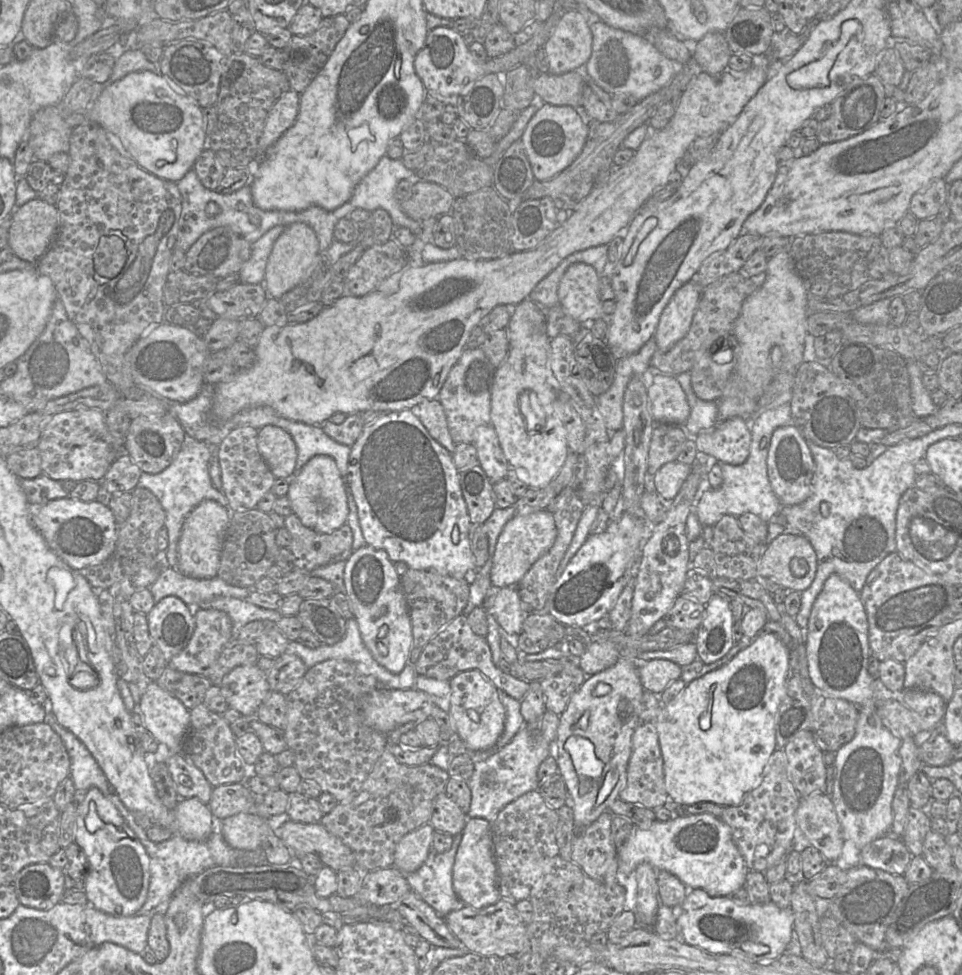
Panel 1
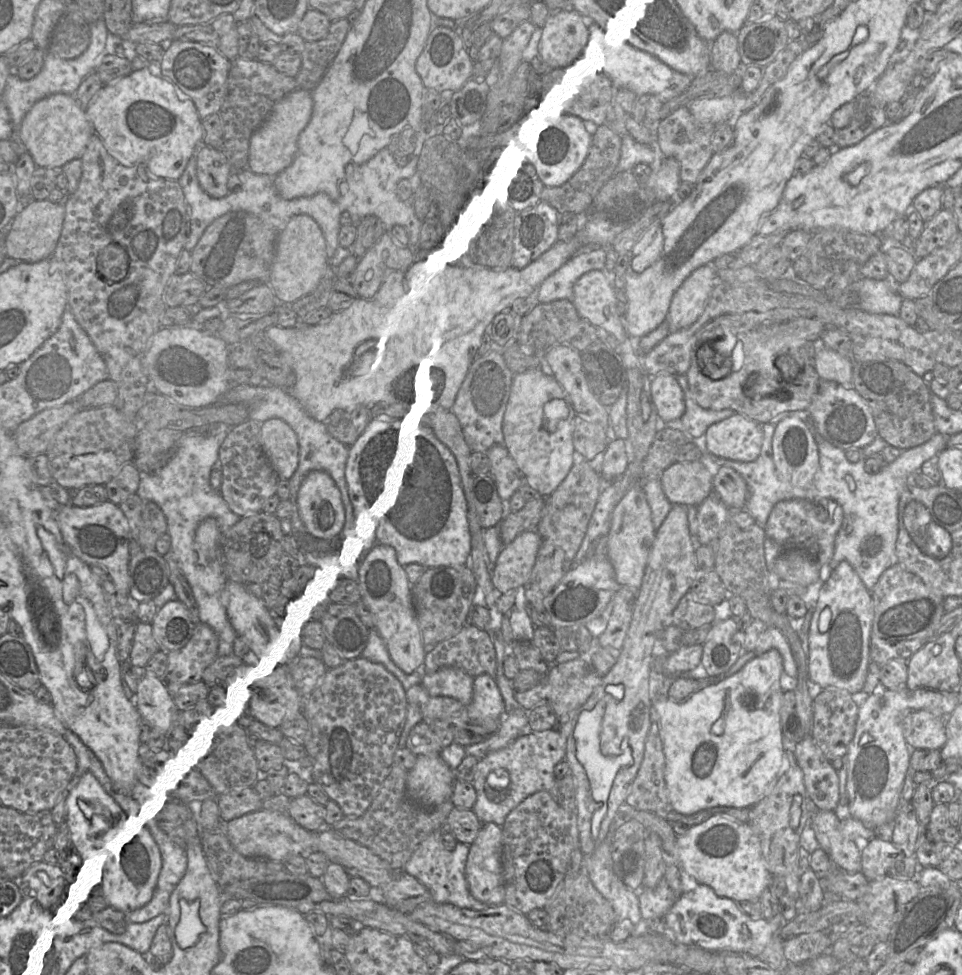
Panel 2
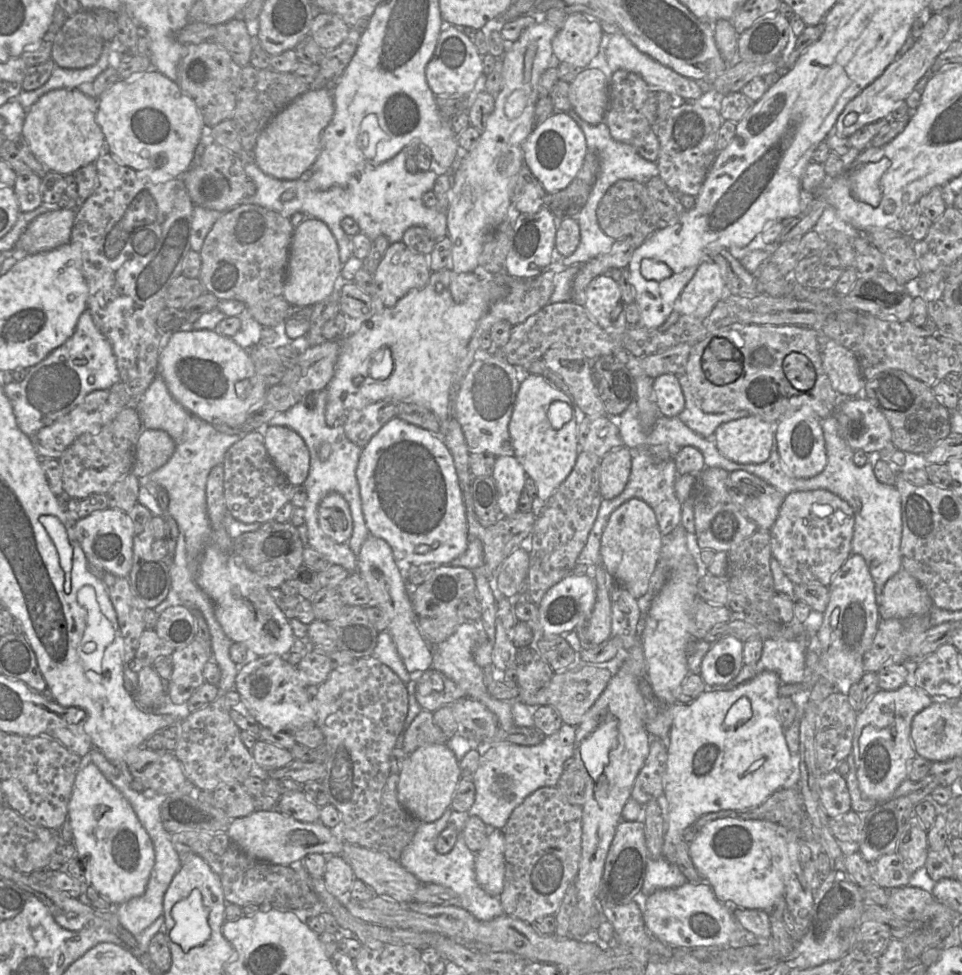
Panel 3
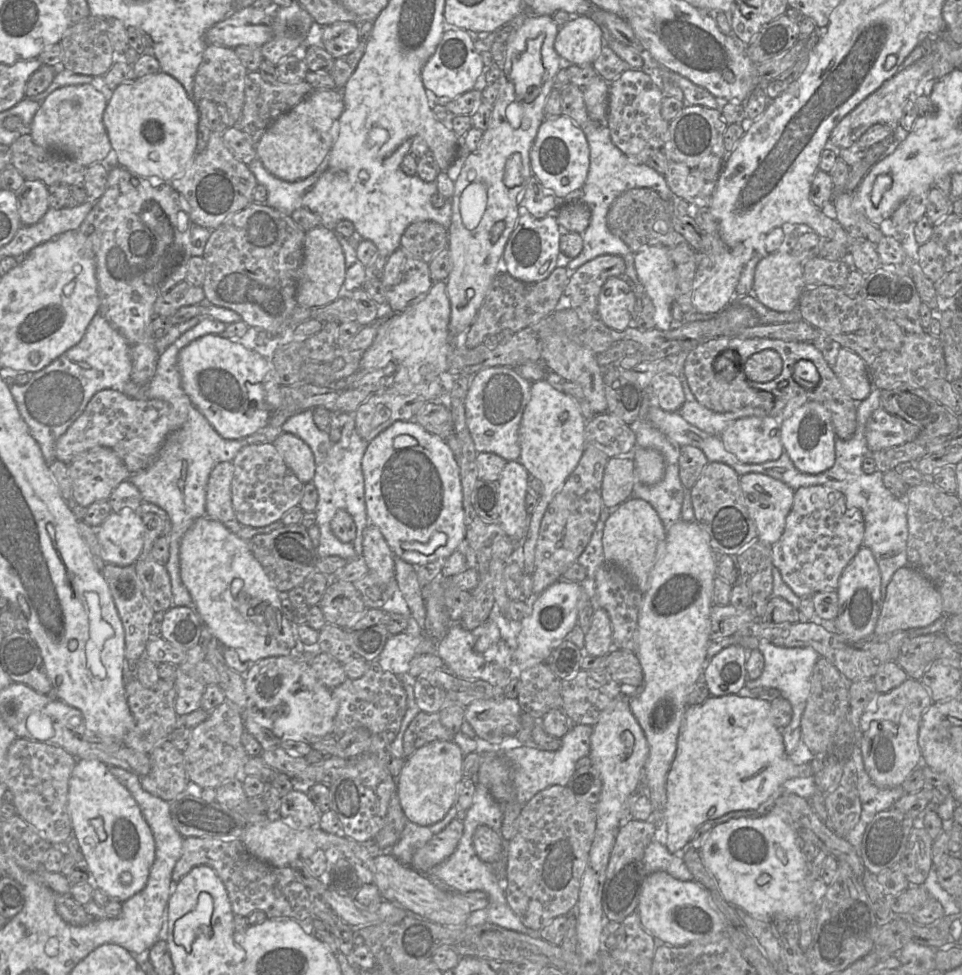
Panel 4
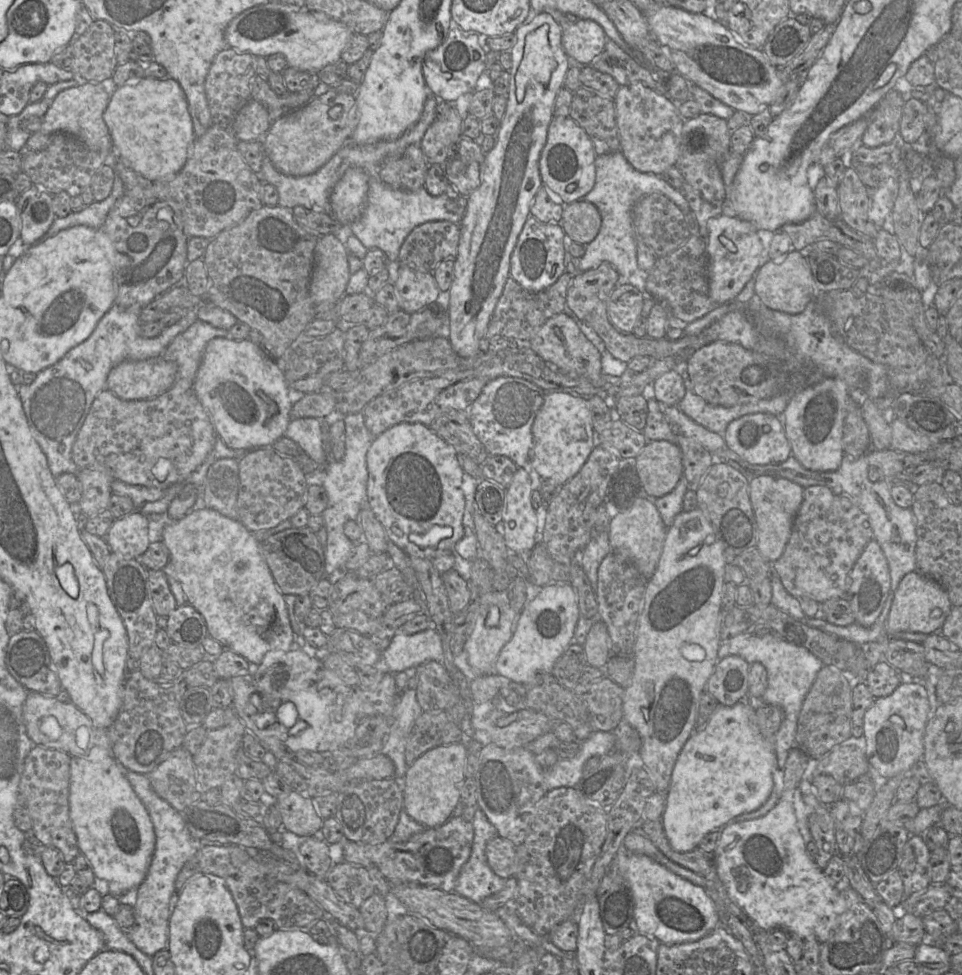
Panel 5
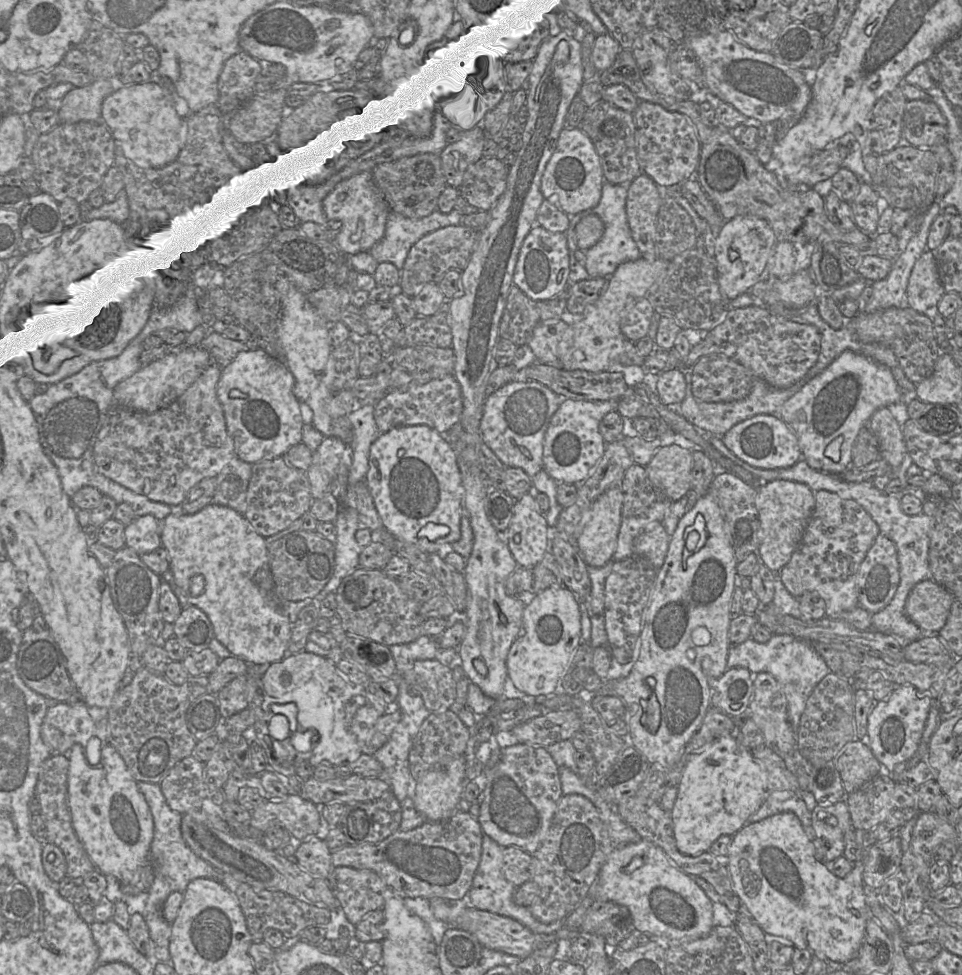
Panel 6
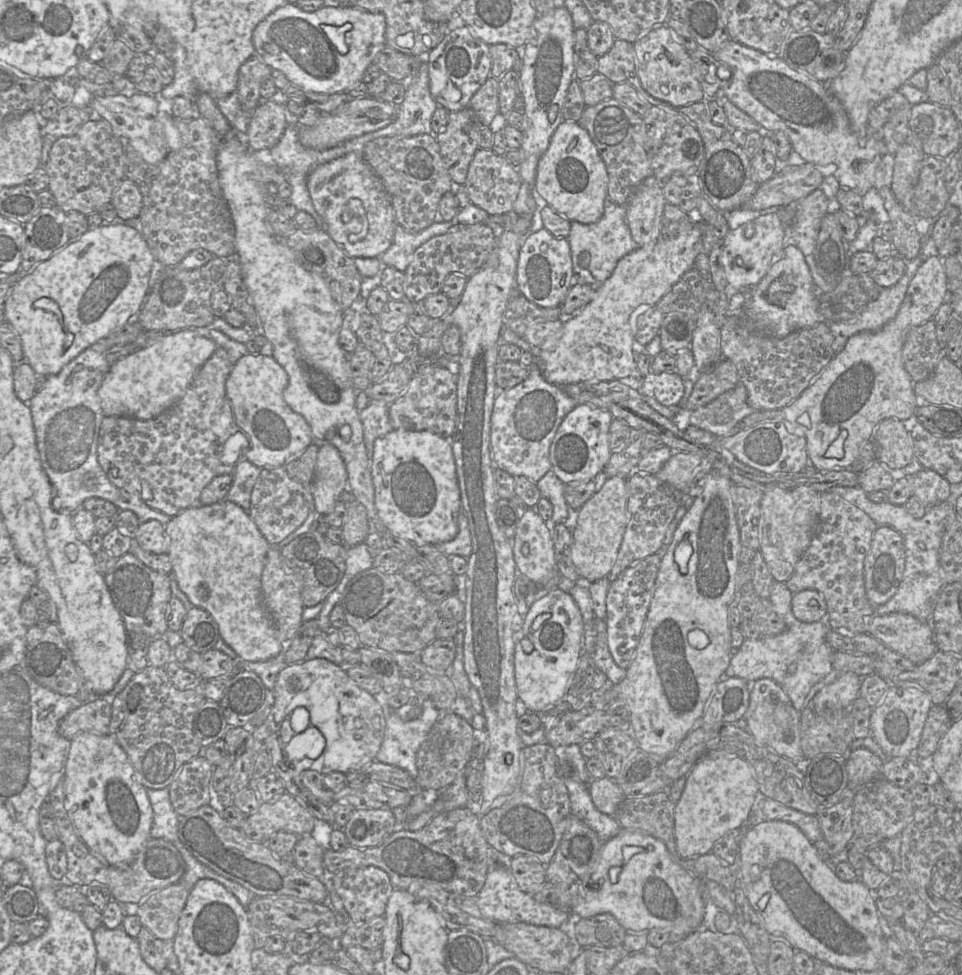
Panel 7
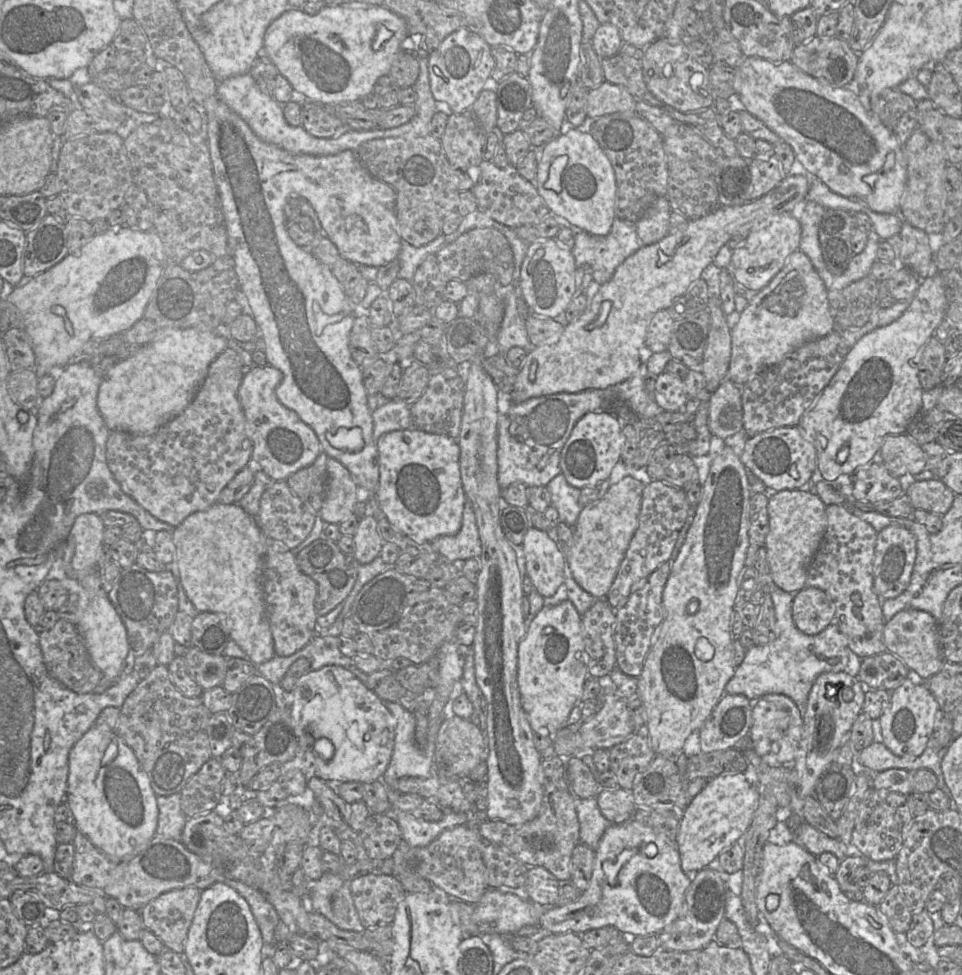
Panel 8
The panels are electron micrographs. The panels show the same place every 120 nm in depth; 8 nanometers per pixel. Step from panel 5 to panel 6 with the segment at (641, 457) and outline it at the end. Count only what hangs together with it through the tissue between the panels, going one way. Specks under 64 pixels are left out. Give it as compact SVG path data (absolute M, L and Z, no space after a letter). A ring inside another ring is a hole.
M677 444L660 447L645 470L653 487L671 501L691 490L692 451Z

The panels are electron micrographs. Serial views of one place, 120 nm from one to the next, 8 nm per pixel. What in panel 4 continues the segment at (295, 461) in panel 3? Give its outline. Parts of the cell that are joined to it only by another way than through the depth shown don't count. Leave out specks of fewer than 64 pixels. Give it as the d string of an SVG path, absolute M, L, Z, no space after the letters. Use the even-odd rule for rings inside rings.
M282 432L272 443L285 464L304 484L315 474L315 461L310 447L294 434Z

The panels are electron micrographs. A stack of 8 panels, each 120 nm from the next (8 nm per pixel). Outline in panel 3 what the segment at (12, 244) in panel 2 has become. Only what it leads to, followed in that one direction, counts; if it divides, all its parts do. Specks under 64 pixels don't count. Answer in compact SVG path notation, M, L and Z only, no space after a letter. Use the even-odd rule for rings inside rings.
M60 208L37 216L30 222L15 244L14 251L17 254L13 257L24 257L26 255L47 252L69 243L75 219L75 211L69 208Z

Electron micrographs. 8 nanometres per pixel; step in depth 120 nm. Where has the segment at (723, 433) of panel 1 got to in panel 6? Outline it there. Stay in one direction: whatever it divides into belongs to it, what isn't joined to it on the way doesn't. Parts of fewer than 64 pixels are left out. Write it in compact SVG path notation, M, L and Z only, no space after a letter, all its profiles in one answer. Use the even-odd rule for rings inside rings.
M756 415L738 423L721 439L738 458L759 469L789 468L802 459L796 435L780 417L774 415Z

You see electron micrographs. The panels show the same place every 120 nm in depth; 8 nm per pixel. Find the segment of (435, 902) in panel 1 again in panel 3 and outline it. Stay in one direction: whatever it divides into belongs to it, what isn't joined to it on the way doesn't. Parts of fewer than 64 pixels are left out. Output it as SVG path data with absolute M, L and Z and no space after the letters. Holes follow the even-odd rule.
M449 807L444 814L431 823L419 822L411 842L401 853L398 860L400 865L414 875L421 884L437 884L451 888L458 894L461 907L481 921L489 921L504 913L499 897L487 894L477 883L475 876L475 854L467 847L463 833L460 831L456 843L447 854L439 854L435 850L436 841L440 833L448 826L452 813Z

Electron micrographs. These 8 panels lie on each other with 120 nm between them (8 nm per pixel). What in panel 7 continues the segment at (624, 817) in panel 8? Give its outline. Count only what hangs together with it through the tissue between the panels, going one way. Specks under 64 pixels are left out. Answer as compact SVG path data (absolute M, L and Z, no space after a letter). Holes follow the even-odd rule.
M593 779L588 786L593 804L603 814L615 816L620 804L625 799L615 779Z

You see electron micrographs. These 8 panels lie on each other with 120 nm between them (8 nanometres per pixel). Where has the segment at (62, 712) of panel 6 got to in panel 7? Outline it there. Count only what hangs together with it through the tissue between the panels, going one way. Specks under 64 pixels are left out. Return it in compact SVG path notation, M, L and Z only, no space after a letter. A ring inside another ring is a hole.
M98 698L69 712L60 721L58 732L70 742L77 735L85 732L107 735L109 734L111 715L111 704Z

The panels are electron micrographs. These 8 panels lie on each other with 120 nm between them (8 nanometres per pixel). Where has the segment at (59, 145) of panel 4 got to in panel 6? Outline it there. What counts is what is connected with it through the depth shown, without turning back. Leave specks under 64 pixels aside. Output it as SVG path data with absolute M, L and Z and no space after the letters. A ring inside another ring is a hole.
M97 79L85 87L74 88L61 100L60 124L101 122L102 103L113 92L108 79Z

